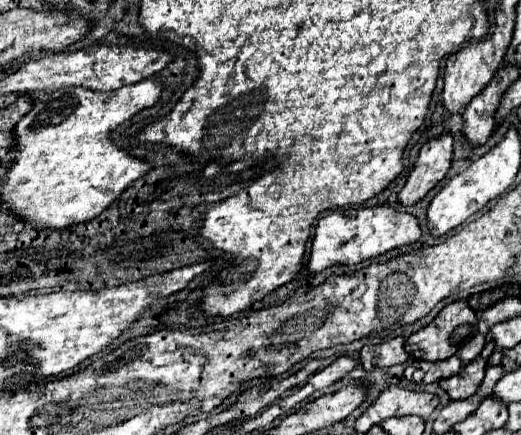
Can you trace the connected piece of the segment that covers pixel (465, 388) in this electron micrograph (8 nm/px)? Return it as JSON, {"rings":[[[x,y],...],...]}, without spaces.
{"rings":[[[487,342],[485,348],[481,350],[481,354],[473,362],[469,362],[469,366],[463,366],[457,376],[443,378],[439,382],[439,386],[451,396],[451,400],[463,400],[463,398],[469,398],[471,394],[477,392],[477,388],[483,380],[483,374],[485,374],[487,360],[493,350],[495,350],[493,342]]]}

